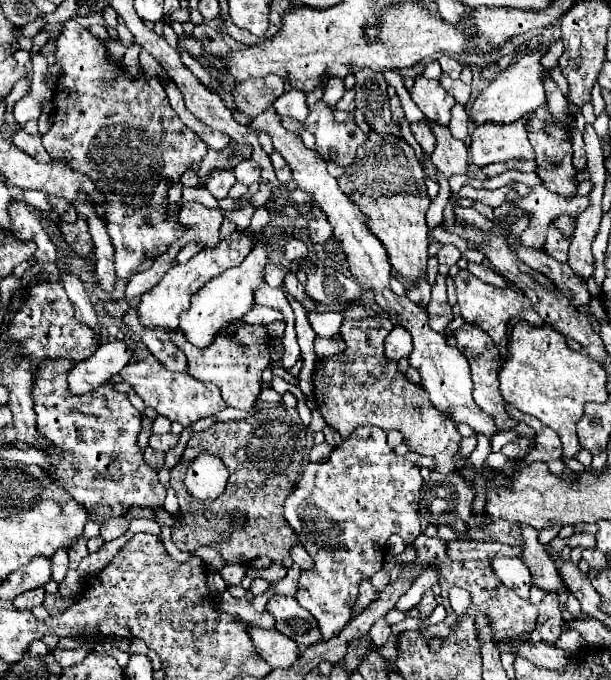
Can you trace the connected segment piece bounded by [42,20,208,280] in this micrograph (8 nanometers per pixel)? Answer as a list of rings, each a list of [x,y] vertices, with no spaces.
[[[68,20],[56,43],[56,64],[62,68],[62,80],[58,80],[58,88],[64,90],[64,96],[58,96],[62,100],[56,100],[60,108],[58,114],[54,114],[50,130],[42,136],[42,144],[52,160],[92,176],[92,180],[100,184],[100,190],[104,190],[104,196],[110,198],[110,208],[104,212],[108,218],[108,236],[114,246],[114,268],[118,278],[128,280],[148,254],[160,256],[174,240],[184,234],[186,228],[180,226],[174,216],[166,216],[168,190],[180,180],[182,172],[206,156],[208,148],[196,136],[196,132],[184,126],[176,112],[168,108],[168,98],[164,96],[164,86],[160,80],[148,74],[130,78],[122,66],[108,60],[104,42],[100,42],[88,28]]]

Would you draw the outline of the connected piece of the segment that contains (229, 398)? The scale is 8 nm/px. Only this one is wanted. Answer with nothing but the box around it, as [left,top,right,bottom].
[170,324,270,410]

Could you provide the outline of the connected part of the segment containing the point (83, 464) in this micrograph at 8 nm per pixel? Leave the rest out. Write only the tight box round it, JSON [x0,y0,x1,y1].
[32,358,166,522]

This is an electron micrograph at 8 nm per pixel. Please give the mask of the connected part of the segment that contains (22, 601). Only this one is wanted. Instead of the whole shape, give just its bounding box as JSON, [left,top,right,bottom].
[12,588,44,610]

